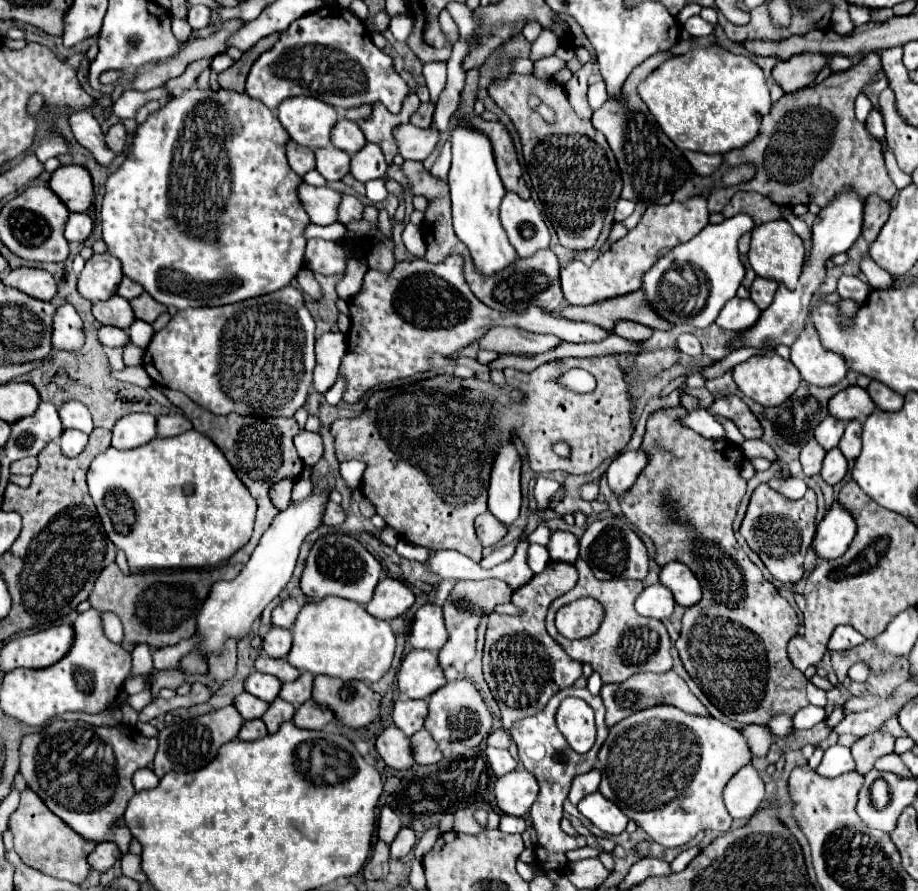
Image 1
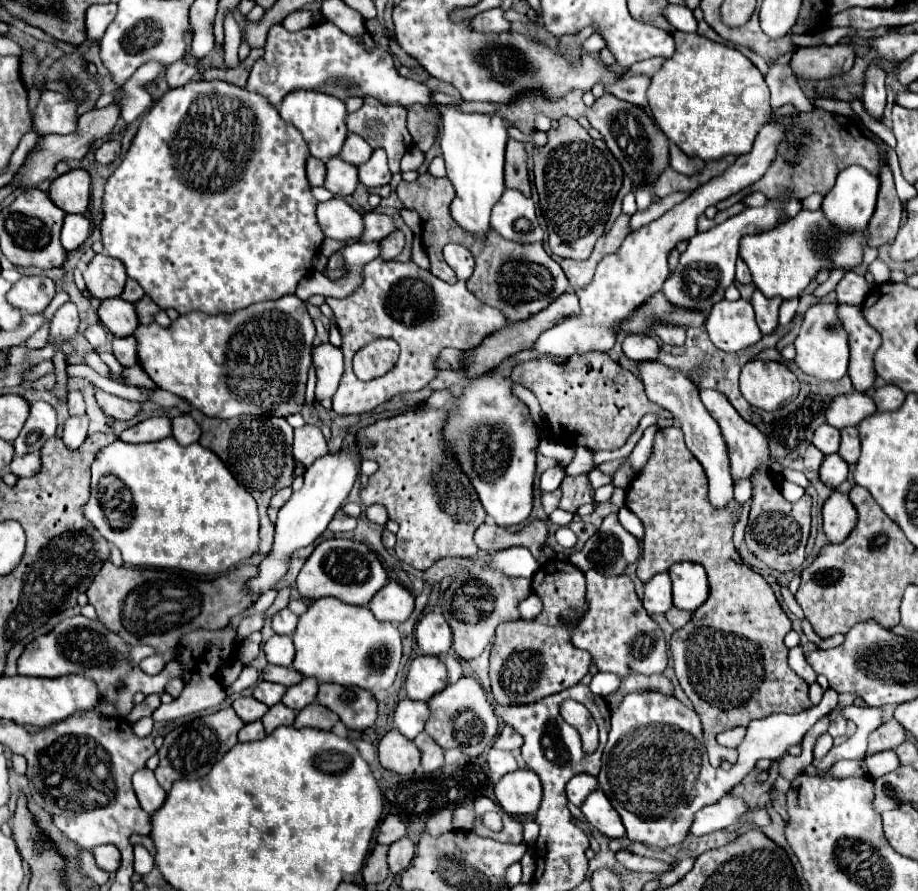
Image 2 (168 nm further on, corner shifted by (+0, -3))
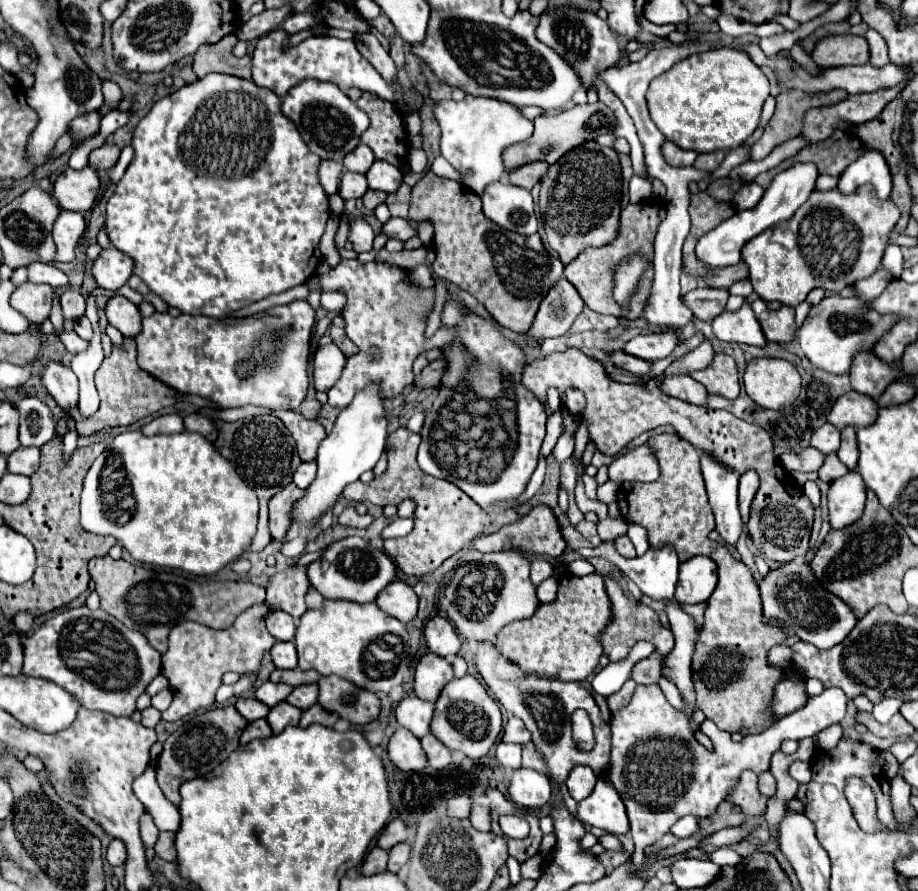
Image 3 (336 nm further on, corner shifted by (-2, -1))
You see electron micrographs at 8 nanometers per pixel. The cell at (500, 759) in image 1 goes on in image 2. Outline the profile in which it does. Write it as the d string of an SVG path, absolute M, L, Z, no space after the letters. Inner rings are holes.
M489 749L487 753L487 763L495 775L505 775L517 769L517 759L513 757L511 751L499 751L499 749Z

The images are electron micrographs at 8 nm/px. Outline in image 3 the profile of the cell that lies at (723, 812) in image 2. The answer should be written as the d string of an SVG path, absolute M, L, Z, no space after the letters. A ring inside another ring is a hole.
M687 815L687 817L681 817L681 821L677 821L671 829L673 835L677 837L691 837L697 829L699 829L699 817L693 817L693 815Z

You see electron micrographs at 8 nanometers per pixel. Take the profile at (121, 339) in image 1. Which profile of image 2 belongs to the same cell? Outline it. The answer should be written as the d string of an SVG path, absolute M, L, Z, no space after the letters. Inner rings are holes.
M99 323L89 325L89 327L83 331L83 335L85 335L85 339L87 339L93 347L103 347L103 345L107 343L107 333L105 333L105 329L103 329Z

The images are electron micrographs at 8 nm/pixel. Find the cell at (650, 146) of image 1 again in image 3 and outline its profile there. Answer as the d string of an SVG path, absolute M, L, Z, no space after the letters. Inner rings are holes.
M587 103L587 105L575 105L569 111L561 111L559 115L545 115L551 117L551 121L535 121L535 135L529 141L509 145L503 153L503 161L507 171L515 169L517 165L529 163L529 161L547 161L555 163L561 155L565 155L569 149L575 145L581 145L589 139L595 139L601 129L613 129L613 111L607 105L597 103Z

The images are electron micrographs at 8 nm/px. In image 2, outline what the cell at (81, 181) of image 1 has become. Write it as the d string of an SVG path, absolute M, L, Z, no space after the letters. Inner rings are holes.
M71 169L59 175L49 189L51 201L65 213L85 213L89 207L91 177L85 169Z

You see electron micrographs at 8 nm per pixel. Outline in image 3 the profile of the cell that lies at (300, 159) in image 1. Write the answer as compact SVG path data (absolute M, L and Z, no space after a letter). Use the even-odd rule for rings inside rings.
M321 161L321 165L319 165L319 181L321 181L321 187L323 187L323 191L325 191L327 195L337 193L343 171L345 171L345 169L343 169L341 163Z

